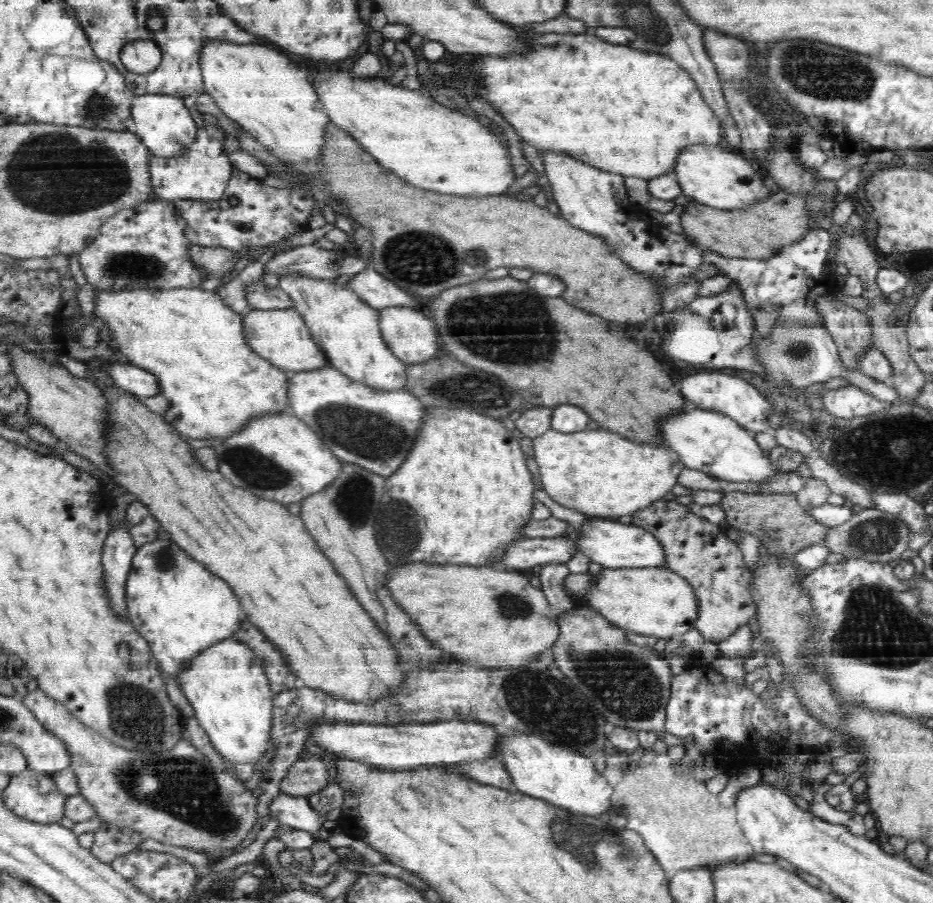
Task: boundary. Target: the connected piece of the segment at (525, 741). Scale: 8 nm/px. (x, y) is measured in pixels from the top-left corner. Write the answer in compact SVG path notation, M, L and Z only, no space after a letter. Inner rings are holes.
M520 733L502 735L494 756L499 757L506 766L514 789L528 796L581 815L594 816L612 809L613 788L603 775L598 774L594 760L583 753L552 744L534 735Z

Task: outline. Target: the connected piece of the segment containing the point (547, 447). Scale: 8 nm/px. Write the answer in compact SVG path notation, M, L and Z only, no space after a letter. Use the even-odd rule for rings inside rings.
M550 428L533 439L533 457L538 464L542 487L546 494L559 505L574 509L587 518L616 519L649 508L672 491L680 472L686 468L676 452L667 446L632 442L602 428L571 433Z

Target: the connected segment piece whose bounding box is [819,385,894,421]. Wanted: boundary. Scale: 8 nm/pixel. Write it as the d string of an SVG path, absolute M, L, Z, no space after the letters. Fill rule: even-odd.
M854 385L829 390L819 402L825 412L841 421L883 411L892 403L878 400Z

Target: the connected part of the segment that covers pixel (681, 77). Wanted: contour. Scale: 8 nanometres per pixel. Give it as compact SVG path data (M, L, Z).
M524 30L528 36L528 42L532 44L532 50L524 56L510 56L510 58L497 59L494 56L472 55L471 69L472 77L476 79L476 93L474 97L489 101L492 108L504 117L504 120L514 128L516 134L526 144L539 151L552 150L554 152L566 153L568 157L591 164L606 172L617 173L622 176L633 176L641 179L655 179L656 177L674 172L676 156L682 154L680 150L684 146L698 144L702 146L723 146L722 124L718 118L714 118L714 112L706 103L696 85L696 82L685 72L683 68L668 56L654 54L654 52L642 52L636 48L626 45L614 45L602 41L594 36L591 31L584 34L557 34L556 32L530 32Z

